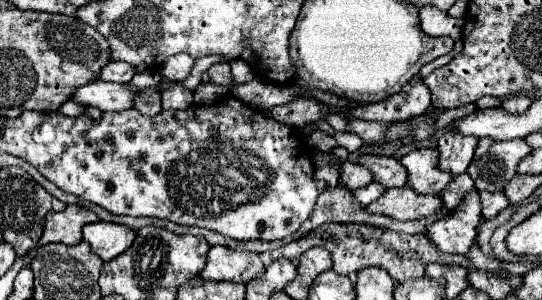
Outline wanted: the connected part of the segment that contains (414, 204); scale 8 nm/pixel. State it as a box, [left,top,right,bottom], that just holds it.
[367,186,443,220]

